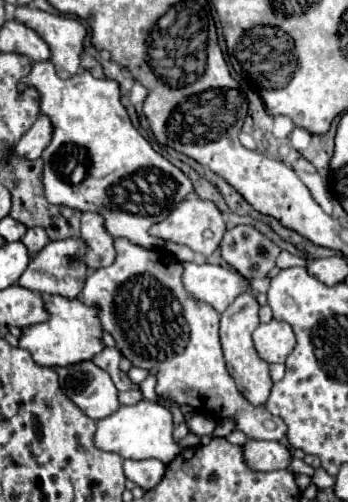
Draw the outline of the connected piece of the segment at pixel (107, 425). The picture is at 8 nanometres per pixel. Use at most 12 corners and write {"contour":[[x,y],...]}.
{"contour":[[153,400],[97,420],[95,444],[169,464],[173,414]]}

